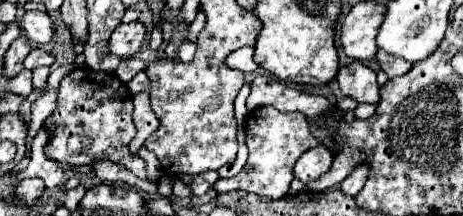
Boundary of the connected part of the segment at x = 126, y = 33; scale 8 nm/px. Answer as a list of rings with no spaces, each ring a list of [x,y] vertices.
[[[141,22],[117,26],[115,32],[111,34],[111,42],[109,42],[111,54],[115,54],[119,58],[133,58],[145,40],[145,32],[147,30]]]

